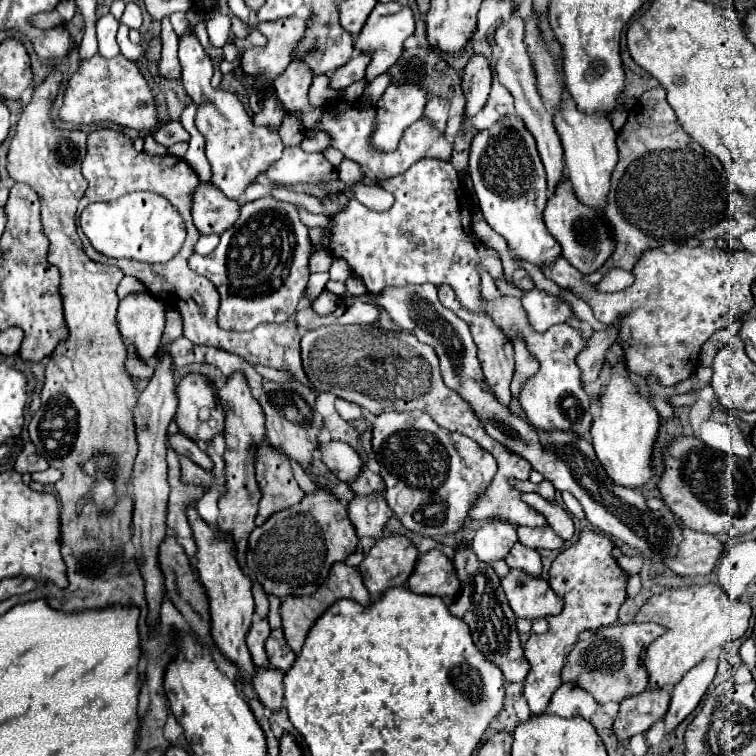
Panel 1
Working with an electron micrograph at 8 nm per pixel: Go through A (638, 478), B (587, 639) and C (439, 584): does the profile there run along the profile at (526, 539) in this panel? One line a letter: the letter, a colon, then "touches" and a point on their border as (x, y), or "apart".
A: apart
B: apart
C: apart

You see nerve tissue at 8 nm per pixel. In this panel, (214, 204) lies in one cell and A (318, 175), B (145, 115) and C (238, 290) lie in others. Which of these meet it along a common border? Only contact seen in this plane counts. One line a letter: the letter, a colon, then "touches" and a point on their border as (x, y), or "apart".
A: apart
B: apart
C: touches (233, 223)

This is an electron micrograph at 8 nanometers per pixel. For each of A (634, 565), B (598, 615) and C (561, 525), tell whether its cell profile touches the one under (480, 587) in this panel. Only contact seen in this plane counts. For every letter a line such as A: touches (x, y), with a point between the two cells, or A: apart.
A: apart
B: touches (527, 662)
C: apart

